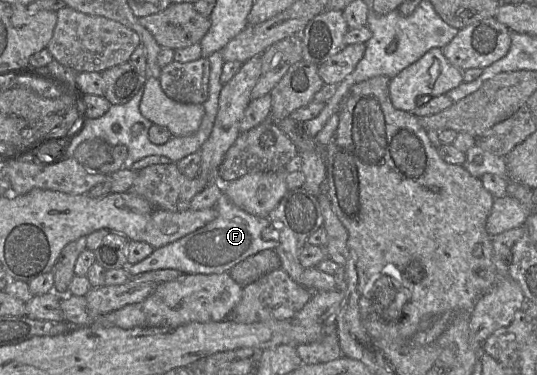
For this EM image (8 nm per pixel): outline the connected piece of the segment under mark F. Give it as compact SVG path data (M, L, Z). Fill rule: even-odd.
M223 193L218 199L215 209L216 218L206 226L172 242L163 247L154 249L142 261L127 265L130 276L140 273L175 269L183 274L219 274L228 272L236 264L261 251L274 250L276 240L265 240L262 232L269 226L267 217L256 217L234 205Z

